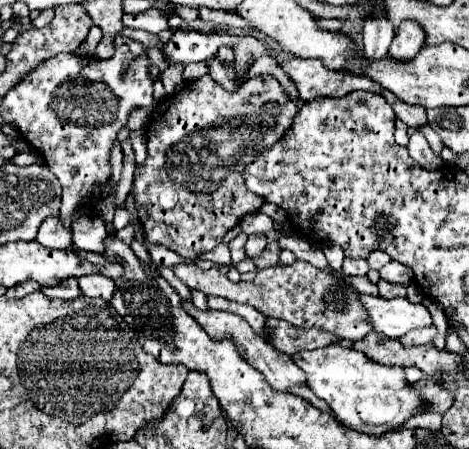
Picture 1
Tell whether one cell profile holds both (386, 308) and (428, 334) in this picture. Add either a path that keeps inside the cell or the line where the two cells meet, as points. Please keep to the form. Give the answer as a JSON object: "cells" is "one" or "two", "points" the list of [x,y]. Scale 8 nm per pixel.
{"cells":"two","points":[[399,339],[400,337],[406,335],[406,333],[409,333],[411,330],[419,328],[430,328],[434,326]]}

